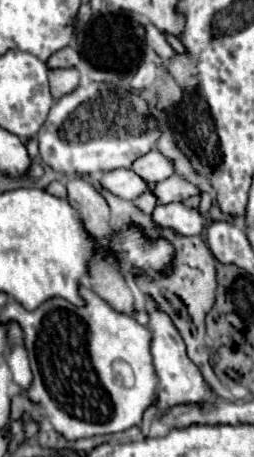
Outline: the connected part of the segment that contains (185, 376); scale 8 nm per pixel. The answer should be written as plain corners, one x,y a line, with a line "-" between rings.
147,298
147,312
151,316
151,326
153,326
153,342
151,342
151,354
153,354
153,364
159,376
159,390
157,390
157,418
161,418
167,410
171,410
173,406
179,404
197,404
197,406
205,406
215,398
215,392
209,388
209,384
205,382
205,378
201,376
199,368
187,358
185,352
185,344
183,338
179,336
179,332
175,330
171,318
165,312
159,312
155,302
151,298

